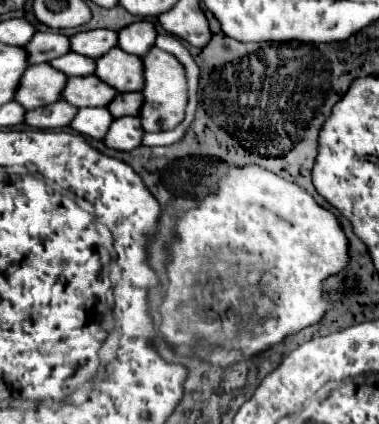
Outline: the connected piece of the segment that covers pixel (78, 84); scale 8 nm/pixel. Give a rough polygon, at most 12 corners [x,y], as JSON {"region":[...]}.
{"region":[[97,76],[67,78],[61,100],[107,106],[117,92]]}

